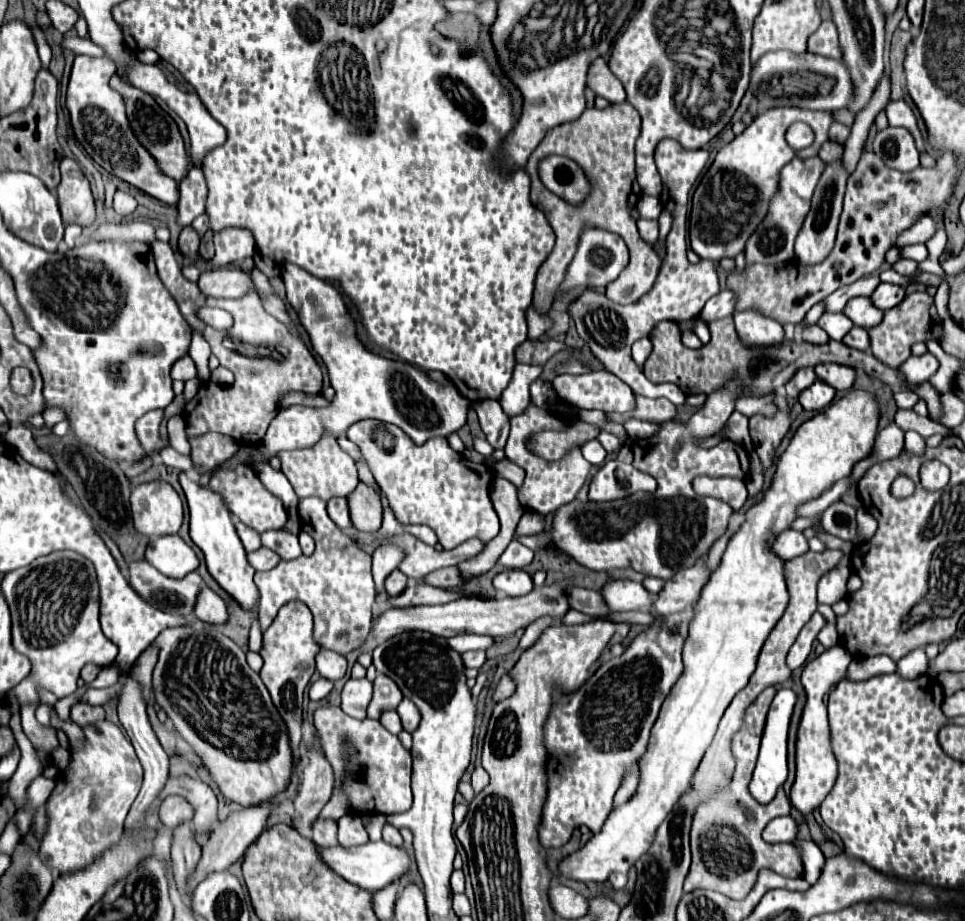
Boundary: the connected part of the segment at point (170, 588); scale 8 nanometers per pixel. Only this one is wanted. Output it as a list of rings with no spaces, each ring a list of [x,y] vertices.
[[[146,560],[130,564],[130,586],[142,594],[150,606],[166,610],[168,614],[182,614],[194,618],[194,602],[202,592],[204,580],[198,572],[188,574],[182,580],[160,574]]]

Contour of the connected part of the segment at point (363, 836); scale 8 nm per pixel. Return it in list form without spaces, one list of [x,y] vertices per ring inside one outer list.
[[[344,814],[338,820],[338,840],[344,848],[352,848],[352,846],[360,846],[368,842],[368,834],[366,828],[362,824],[360,816],[352,816],[352,814]]]

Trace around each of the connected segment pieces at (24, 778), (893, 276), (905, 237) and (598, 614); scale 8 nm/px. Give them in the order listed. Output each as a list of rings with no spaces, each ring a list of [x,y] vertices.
[[[19,713],[11,715],[9,727],[15,736],[17,745],[21,752],[21,758],[16,774],[10,778],[8,794],[14,796],[16,808],[22,808],[24,802],[26,802],[26,786],[28,786],[36,776],[42,774],[43,768],[40,766],[36,754],[34,754],[34,748],[31,742],[22,730]]]
[[[893,268],[885,270],[880,274],[881,282],[898,284],[900,286],[907,286],[910,284],[910,278],[906,278],[904,276],[900,276]]]
[[[924,214],[924,216],[920,216],[908,230],[904,230],[902,234],[898,234],[898,238],[894,240],[894,246],[896,246],[896,248],[904,248],[904,246],[908,246],[908,244],[926,242],[926,240],[932,238],[934,230],[936,230],[936,222],[934,222],[928,214]]]
[[[574,586],[568,592],[570,592],[570,606],[574,610],[580,610],[580,612],[594,616],[594,618],[608,618],[612,614],[612,610],[606,606],[600,592],[578,588],[578,586]]]

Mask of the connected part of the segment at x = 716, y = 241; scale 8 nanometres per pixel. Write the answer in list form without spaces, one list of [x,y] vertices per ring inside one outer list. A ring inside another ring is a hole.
[[[798,106],[770,108],[762,114],[758,114],[754,118],[754,122],[740,136],[736,136],[730,144],[722,146],[716,154],[716,160],[712,162],[708,172],[702,176],[698,188],[692,196],[692,222],[690,222],[690,246],[692,246],[692,250],[700,258],[714,260],[714,262],[720,262],[722,258],[736,258],[740,252],[744,252],[746,240],[750,238],[750,234],[754,234],[758,224],[764,222],[766,212],[768,212],[768,202],[778,192],[778,172],[782,170],[782,166],[786,166],[786,162],[790,162],[794,156],[802,156],[802,158],[818,156],[820,146],[824,142],[828,142],[828,130],[834,122],[836,120],[834,120],[832,112],[802,110]],[[794,122],[806,122],[814,130],[814,142],[800,152],[794,152],[784,140],[784,134],[786,134],[788,126],[794,124]]]

